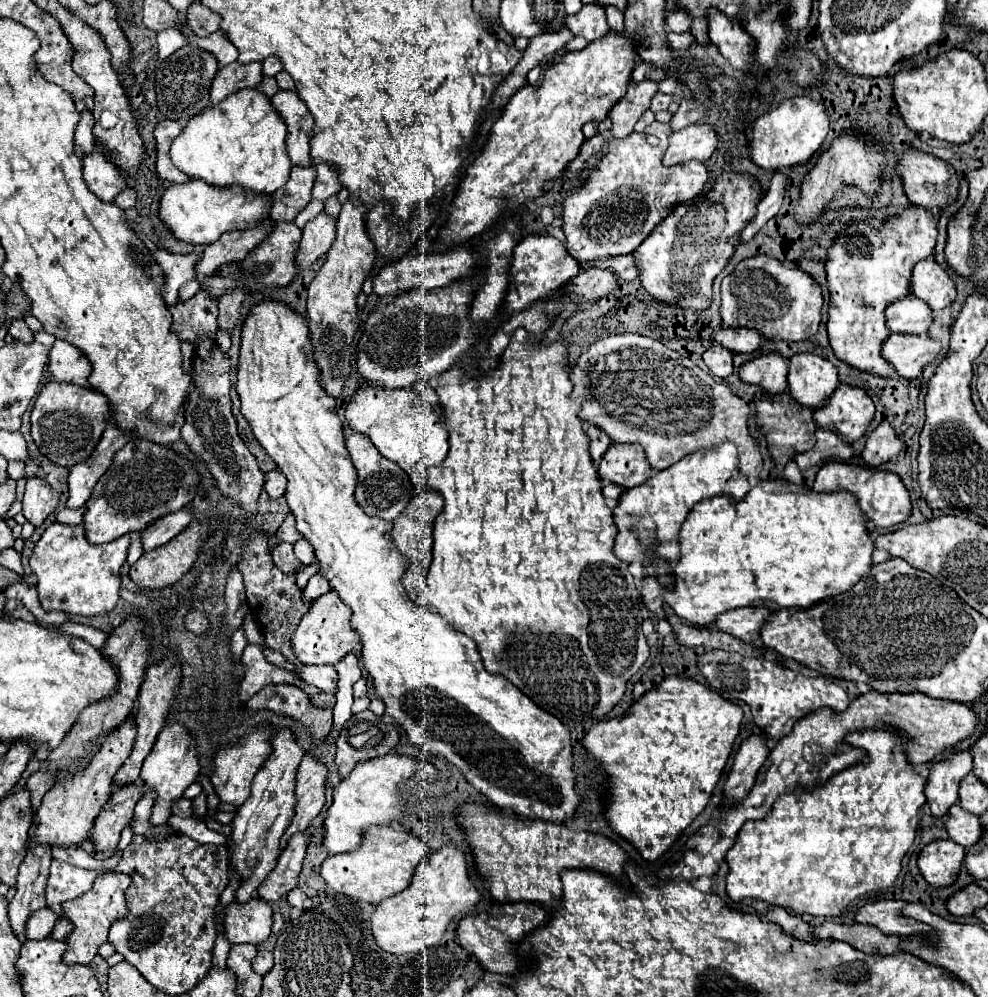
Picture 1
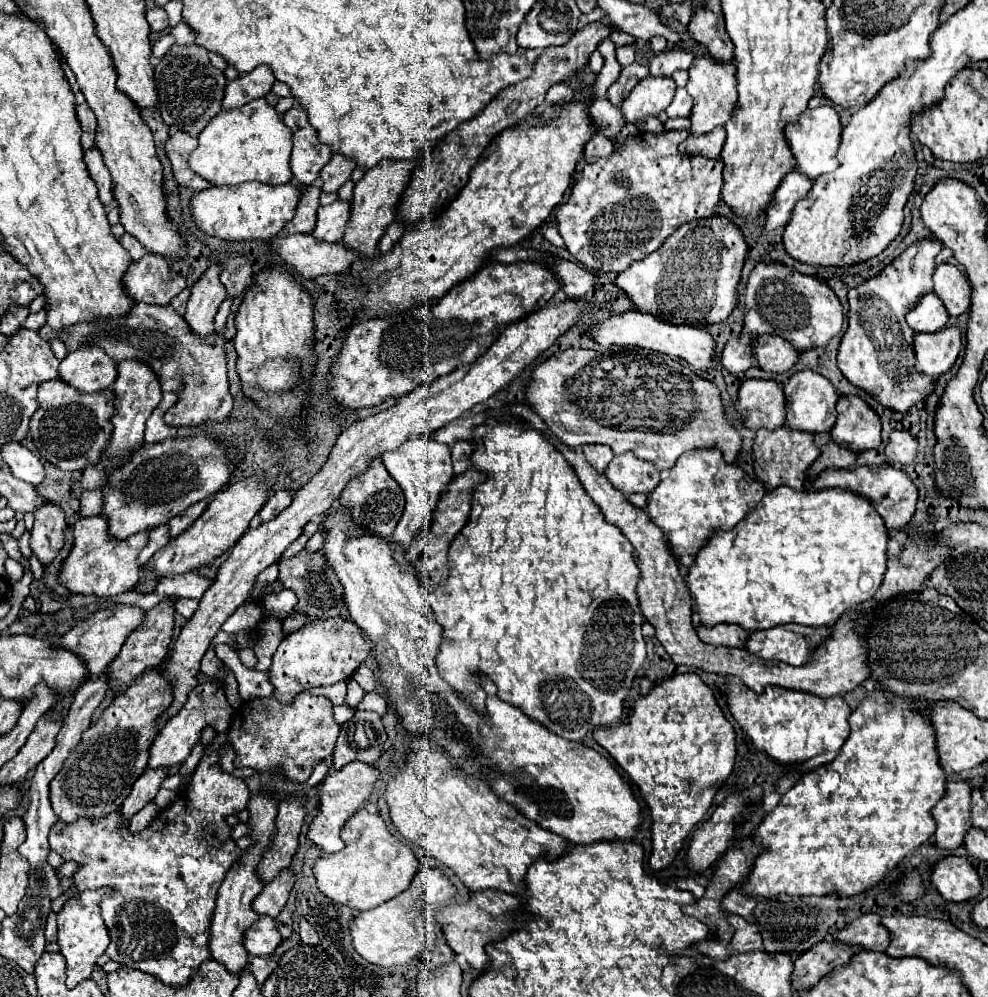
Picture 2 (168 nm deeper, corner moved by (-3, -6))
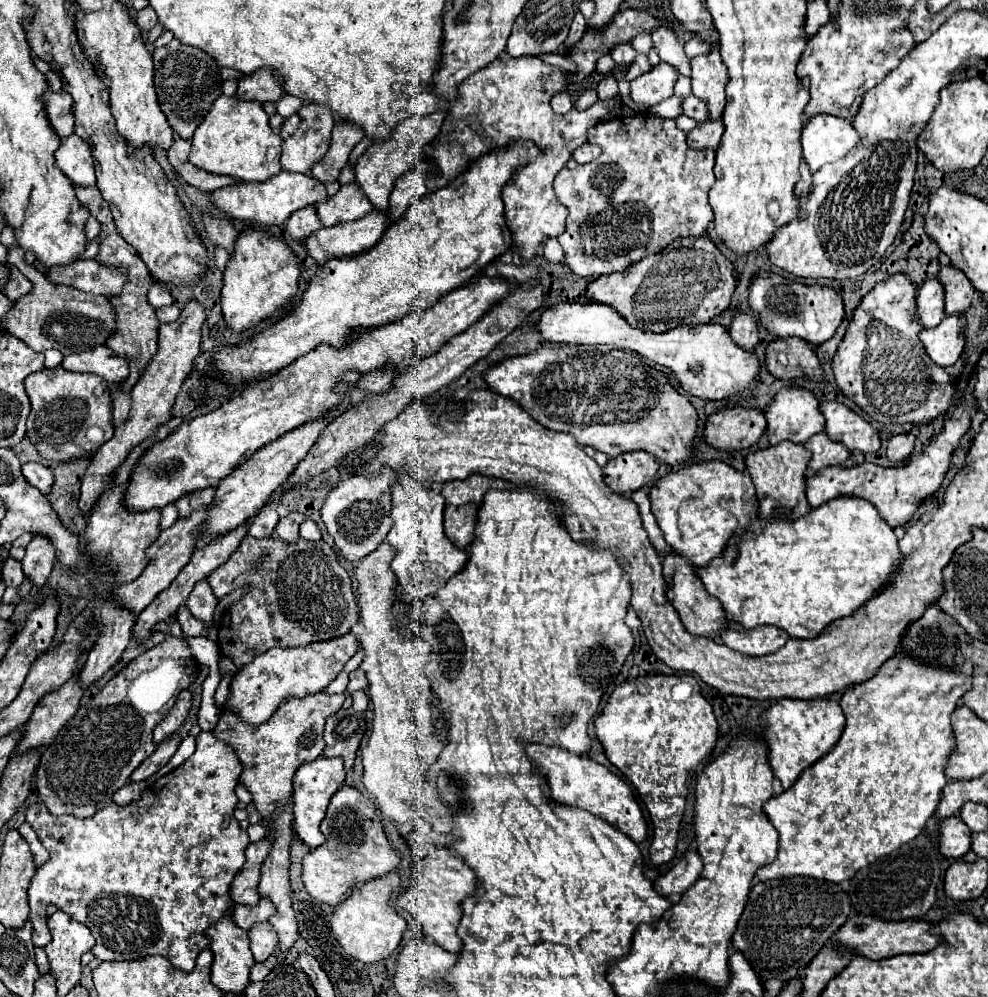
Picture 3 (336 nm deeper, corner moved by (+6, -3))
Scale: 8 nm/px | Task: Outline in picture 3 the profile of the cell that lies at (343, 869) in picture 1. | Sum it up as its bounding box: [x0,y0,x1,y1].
[302,786,400,906]

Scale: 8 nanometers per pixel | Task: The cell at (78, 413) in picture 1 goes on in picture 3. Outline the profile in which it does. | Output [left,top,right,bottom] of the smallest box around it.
[24,366,112,462]

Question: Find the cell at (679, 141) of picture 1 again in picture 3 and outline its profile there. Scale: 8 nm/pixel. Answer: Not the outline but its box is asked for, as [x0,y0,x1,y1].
[688,120,722,150]

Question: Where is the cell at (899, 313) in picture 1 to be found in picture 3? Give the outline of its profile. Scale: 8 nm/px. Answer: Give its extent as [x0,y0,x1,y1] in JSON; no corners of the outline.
[916,280,944,328]

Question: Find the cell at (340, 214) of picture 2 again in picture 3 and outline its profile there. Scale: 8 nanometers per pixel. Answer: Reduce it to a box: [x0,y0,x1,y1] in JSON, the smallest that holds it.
[316,182,372,226]

